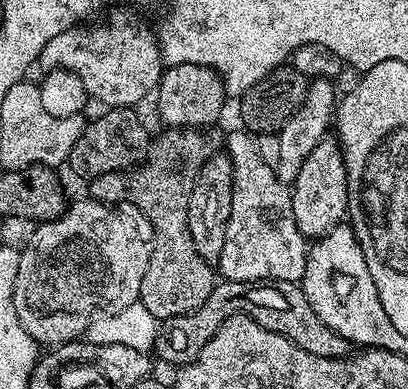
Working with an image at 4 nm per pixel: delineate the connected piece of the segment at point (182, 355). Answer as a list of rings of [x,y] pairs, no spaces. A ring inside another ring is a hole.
[[[222,280],[214,284],[211,295],[198,309],[184,313],[178,317],[171,317],[160,322],[157,331],[156,356],[161,356],[172,367],[180,367],[191,363],[203,351],[203,347],[219,331],[219,327],[229,317],[249,317],[259,323],[267,331],[275,331],[287,339],[294,341],[303,351],[311,351],[311,355],[320,357],[348,358],[351,353],[351,342],[343,339],[307,303],[307,295],[303,295],[300,284],[292,281],[276,283],[258,283],[255,281],[227,281]]]

